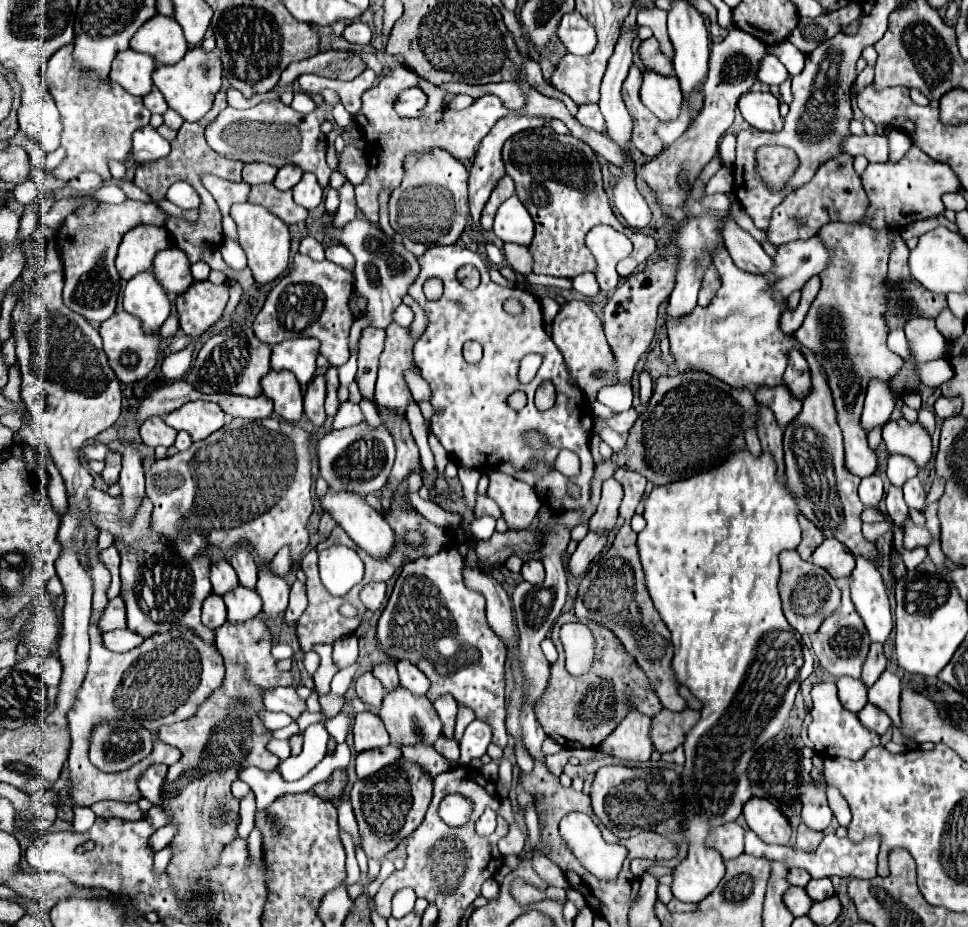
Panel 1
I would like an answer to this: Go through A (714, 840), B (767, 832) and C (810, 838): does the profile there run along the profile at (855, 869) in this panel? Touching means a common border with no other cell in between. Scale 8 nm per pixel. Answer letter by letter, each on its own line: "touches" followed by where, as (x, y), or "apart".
A: touches (744, 841)
B: touches (765, 841)
C: touches (809, 852)

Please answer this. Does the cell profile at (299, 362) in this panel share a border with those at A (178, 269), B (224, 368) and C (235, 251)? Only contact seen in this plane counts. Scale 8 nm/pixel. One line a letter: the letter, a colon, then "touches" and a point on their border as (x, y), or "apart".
A: apart
B: touches (270, 358)
C: apart

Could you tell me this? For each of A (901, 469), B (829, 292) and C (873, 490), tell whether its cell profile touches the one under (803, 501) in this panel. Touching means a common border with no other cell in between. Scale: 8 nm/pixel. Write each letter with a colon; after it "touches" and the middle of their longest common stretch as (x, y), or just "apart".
A: apart
B: touches (834, 410)
C: touches (858, 494)

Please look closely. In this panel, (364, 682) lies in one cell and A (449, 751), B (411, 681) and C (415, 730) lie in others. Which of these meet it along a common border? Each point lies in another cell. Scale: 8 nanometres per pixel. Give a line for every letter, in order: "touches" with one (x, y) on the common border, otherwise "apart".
A: apart
B: apart
C: touches (382, 700)

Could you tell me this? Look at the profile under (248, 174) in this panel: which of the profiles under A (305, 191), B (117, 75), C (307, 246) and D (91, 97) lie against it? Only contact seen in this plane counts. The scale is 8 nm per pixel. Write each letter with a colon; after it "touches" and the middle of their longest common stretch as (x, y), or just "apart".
A: apart
B: apart
C: apart
D: apart

